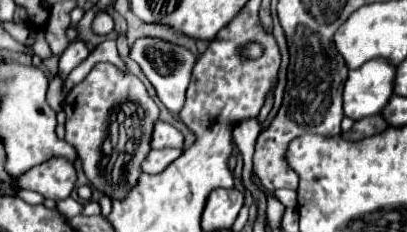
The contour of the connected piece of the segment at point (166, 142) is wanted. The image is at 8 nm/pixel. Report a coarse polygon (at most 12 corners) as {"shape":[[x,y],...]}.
{"shape":[[168,122],[154,126],[152,148],[184,148],[184,136]]}

